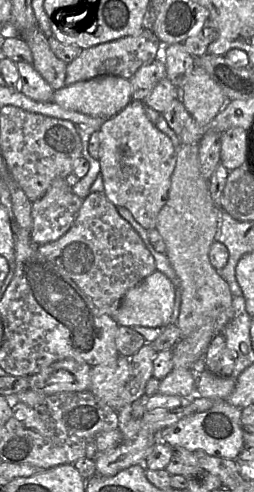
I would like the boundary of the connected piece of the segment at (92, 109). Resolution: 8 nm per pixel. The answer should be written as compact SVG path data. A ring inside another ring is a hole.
M114 75L98 76L66 85L54 91L52 102L83 114L109 118L123 110L132 99L129 79Z

